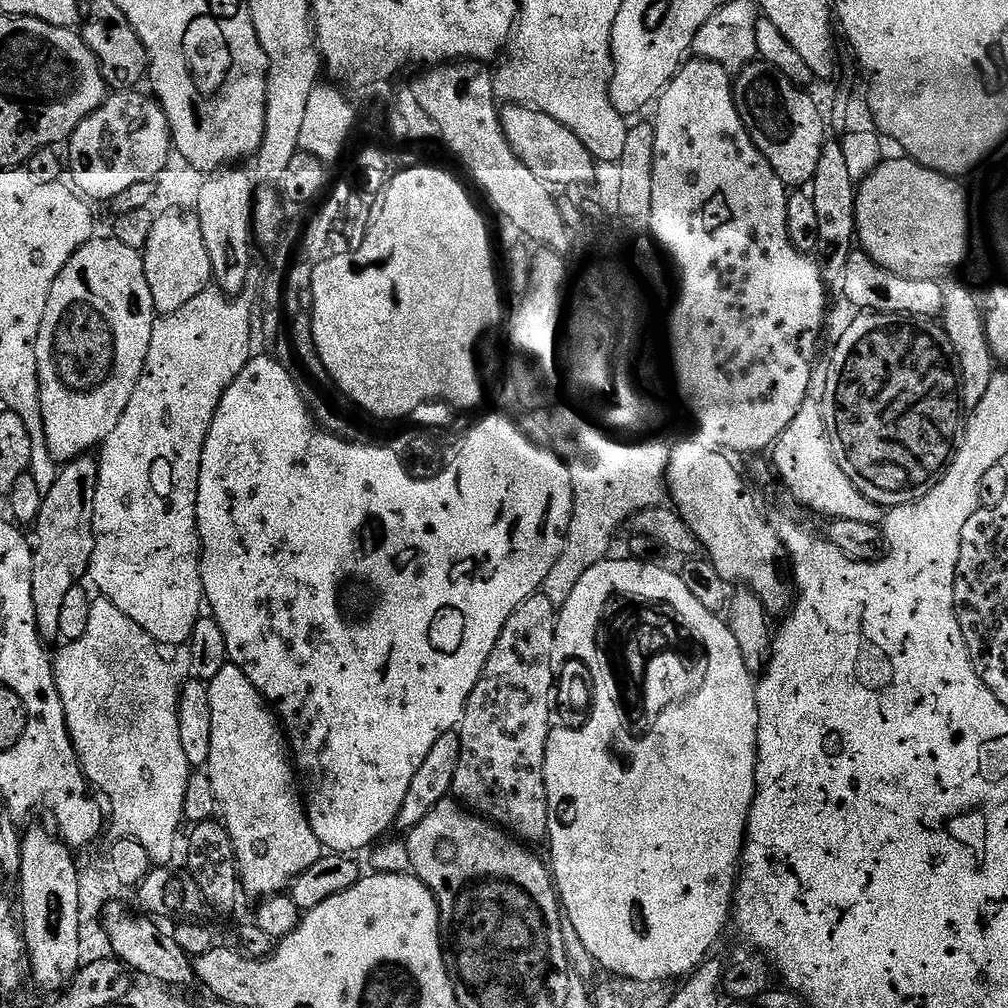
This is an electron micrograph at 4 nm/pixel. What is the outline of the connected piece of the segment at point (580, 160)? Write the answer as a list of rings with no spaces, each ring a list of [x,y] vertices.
[[[505,103],[499,109],[502,130],[514,154],[546,185],[589,184],[597,179],[593,154],[562,122],[525,104]]]

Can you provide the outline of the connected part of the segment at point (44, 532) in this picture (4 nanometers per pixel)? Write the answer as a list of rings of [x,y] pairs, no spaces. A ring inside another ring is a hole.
[[[85,454],[69,460],[61,467],[54,486],[44,493],[42,510],[34,525],[37,540],[32,553],[32,593],[34,618],[45,641],[60,636],[62,605],[66,594],[89,575],[96,535],[94,534],[94,494],[98,494],[100,461],[95,455]]]

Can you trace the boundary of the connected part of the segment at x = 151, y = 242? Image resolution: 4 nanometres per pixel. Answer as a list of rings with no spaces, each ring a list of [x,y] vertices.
[[[170,209],[156,216],[154,230],[150,230],[150,238],[142,249],[146,282],[150,282],[150,298],[154,298],[154,306],[160,316],[169,316],[190,298],[198,298],[202,290],[213,283],[210,254],[206,254],[206,242],[202,242],[202,226],[195,211]]]

